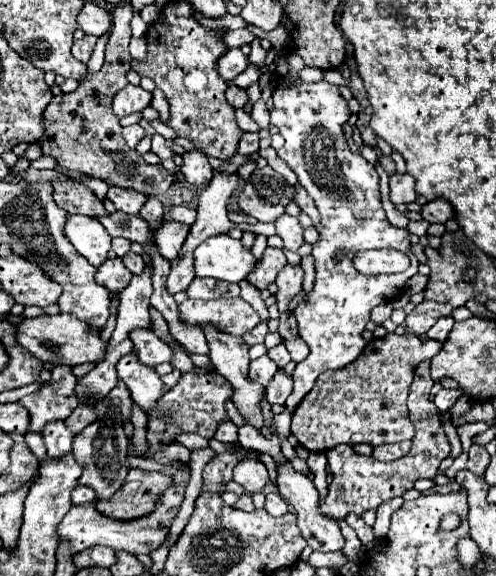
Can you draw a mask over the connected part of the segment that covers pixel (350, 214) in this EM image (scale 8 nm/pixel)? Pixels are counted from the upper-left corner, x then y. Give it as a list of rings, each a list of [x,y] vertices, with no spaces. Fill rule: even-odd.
[[[291,51],[287,55],[287,61],[291,65],[291,79],[297,81],[297,87],[293,89],[277,89],[273,93],[273,109],[271,109],[271,125],[279,127],[279,133],[285,137],[285,145],[277,151],[279,157],[289,165],[289,169],[297,175],[299,183],[307,189],[307,193],[313,197],[319,213],[321,213],[321,223],[315,225],[315,229],[319,231],[319,241],[313,245],[313,257],[315,257],[315,269],[317,269],[317,277],[315,277],[315,287],[311,293],[305,295],[303,303],[299,303],[293,309],[293,315],[297,319],[297,327],[299,327],[299,337],[309,345],[309,357],[303,359],[301,363],[297,363],[297,369],[293,373],[293,393],[287,397],[285,407],[293,413],[293,409],[303,401],[303,397],[313,389],[317,377],[327,371],[327,369],[341,369],[345,365],[349,365],[351,361],[355,361],[359,357],[359,353],[365,347],[365,341],[361,337],[361,333],[365,331],[367,321],[371,319],[371,309],[383,301],[395,299],[397,295],[401,295],[405,291],[405,283],[409,277],[413,277],[417,273],[419,261],[415,259],[415,255],[411,253],[411,243],[409,243],[409,231],[407,229],[399,229],[393,227],[387,217],[385,211],[381,207],[381,197],[379,197],[379,175],[375,171],[375,167],[365,161],[359,153],[353,153],[347,145],[347,139],[343,135],[341,125],[351,117],[351,111],[347,107],[347,101],[339,95],[339,87],[321,81],[321,83],[303,83],[295,71],[303,69],[303,61],[301,57]],[[383,247],[391,247],[391,249],[399,249],[403,253],[409,255],[411,259],[411,267],[403,273],[395,273],[395,275],[361,275],[359,271],[355,271],[353,267],[353,257],[357,251],[361,249],[383,249]]]

